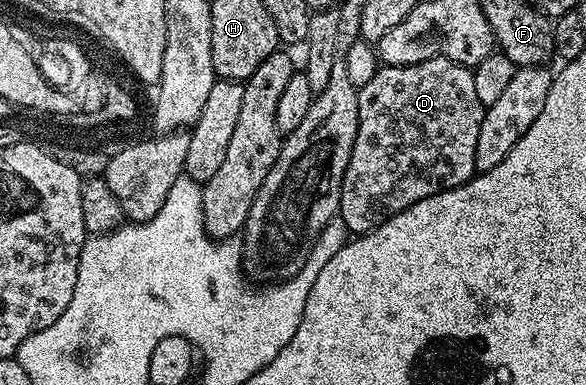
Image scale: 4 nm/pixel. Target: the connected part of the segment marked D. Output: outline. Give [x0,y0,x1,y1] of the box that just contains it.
[337,56,485,233]

